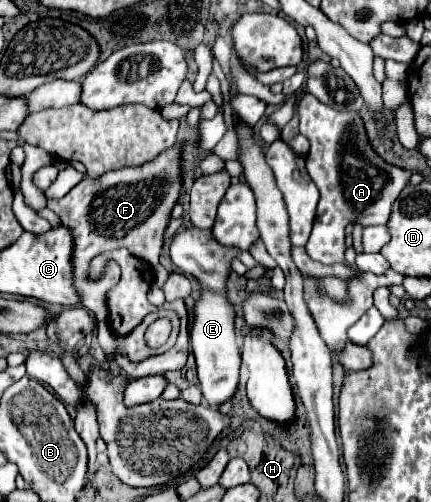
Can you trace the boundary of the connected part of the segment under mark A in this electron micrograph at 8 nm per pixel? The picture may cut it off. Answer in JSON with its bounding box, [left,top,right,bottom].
[299,94,411,264]

